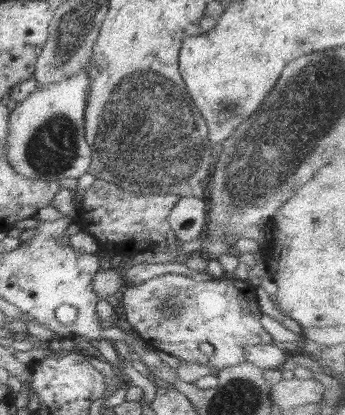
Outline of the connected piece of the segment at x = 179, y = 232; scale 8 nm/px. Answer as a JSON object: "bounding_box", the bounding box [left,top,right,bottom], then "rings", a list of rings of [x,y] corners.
{"bounding_box":[168,196,207,241],"rings":[[[183,196],[175,203],[168,216],[169,227],[174,230],[176,238],[185,241],[191,241],[201,236],[206,225],[207,204],[205,199],[195,196]]]}

